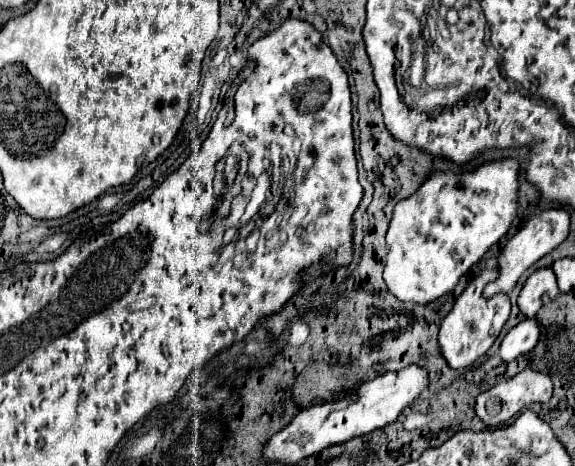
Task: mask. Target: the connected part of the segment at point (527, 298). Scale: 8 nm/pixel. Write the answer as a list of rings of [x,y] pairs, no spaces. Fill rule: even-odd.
[[[550,267],[546,269],[538,269],[534,271],[528,281],[524,283],[520,295],[518,295],[518,309],[526,319],[532,319],[538,309],[546,303],[552,301],[558,295],[558,287],[556,287],[556,277],[552,273]]]

